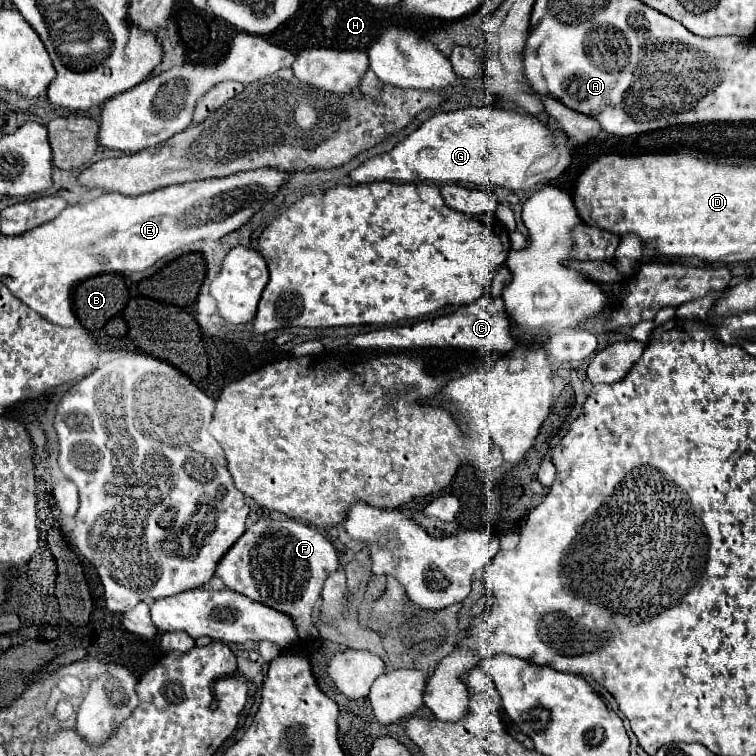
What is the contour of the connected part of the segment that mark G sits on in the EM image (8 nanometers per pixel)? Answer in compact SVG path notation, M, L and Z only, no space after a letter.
M462 108L456 112L436 112L426 122L418 126L412 134L408 134L394 150L388 154L380 154L358 166L350 172L352 182L378 182L378 180L402 180L402 182L434 182L456 183L472 182L478 186L502 186L512 192L530 190L538 182L546 182L558 178L564 168L570 164L570 150L566 148L566 134L558 130L550 130L540 124L536 118L520 114L516 110L504 108Z

